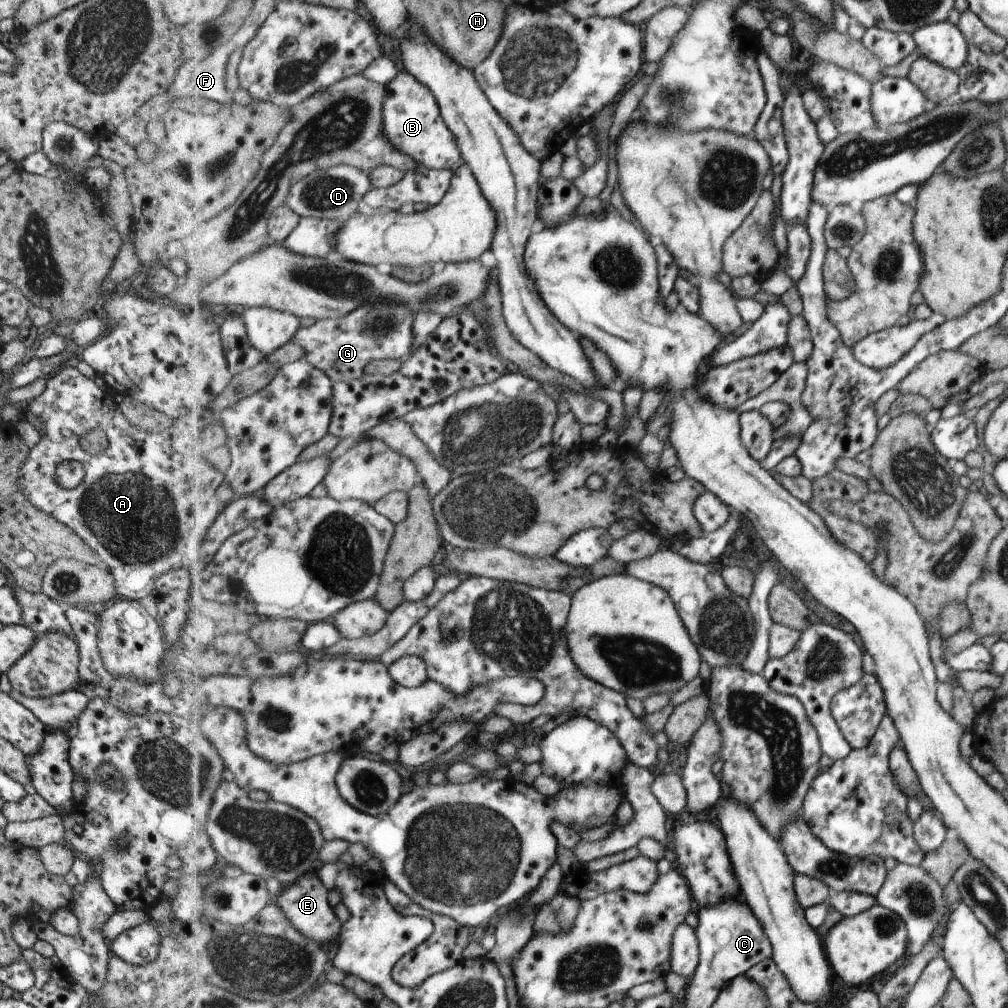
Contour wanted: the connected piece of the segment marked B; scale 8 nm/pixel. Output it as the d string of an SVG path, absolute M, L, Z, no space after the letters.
M407 70L386 84L386 100L383 101L384 134L403 154L408 154L423 167L437 170L454 170L461 164L462 151L454 131L442 117L441 107L434 91L425 86Z

